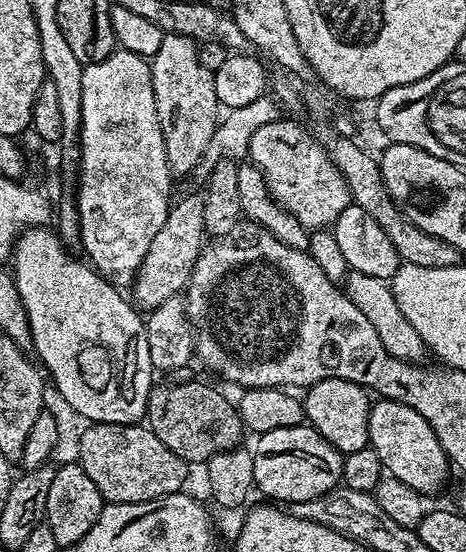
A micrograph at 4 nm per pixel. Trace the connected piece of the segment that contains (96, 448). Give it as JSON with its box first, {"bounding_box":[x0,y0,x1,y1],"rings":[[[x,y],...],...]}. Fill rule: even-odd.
{"bounding_box":[78,422,188,502],"rings":[[[95,422],[85,427],[82,439],[78,442],[78,465],[88,472],[92,484],[100,488],[103,499],[112,502],[151,502],[157,498],[167,498],[170,494],[179,493],[186,482],[188,463],[172,448],[167,448],[150,431],[149,425],[108,424]]]}

